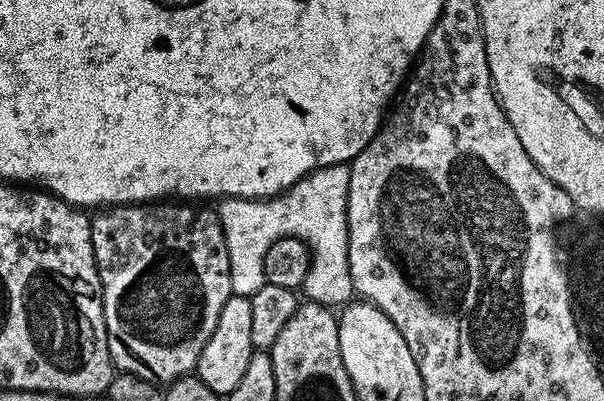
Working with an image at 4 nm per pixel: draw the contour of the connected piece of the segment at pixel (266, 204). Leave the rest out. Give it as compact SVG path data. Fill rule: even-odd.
M323 166L320 170L313 170L306 178L301 178L289 190L281 194L274 194L271 198L222 198L216 203L215 209L223 236L227 240L227 260L231 264L231 288L233 294L250 298L259 288L263 288L265 281L265 257L267 248L275 244L275 240L297 238L305 243L309 249L309 271L305 277L303 294L306 299L318 302L320 306L341 308L354 297L355 291L351 272L349 271L349 257L347 244L349 243L349 229L347 228L347 196L349 195L349 166Z

